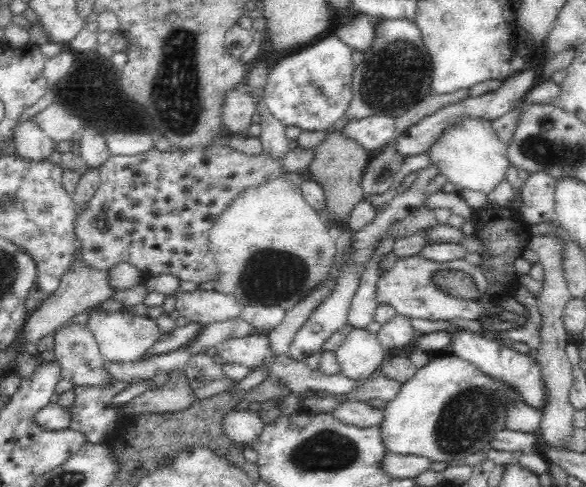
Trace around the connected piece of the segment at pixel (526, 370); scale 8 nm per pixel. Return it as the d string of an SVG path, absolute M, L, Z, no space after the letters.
M447 324L444 328L449 328L449 331L453 333L451 344L447 348L448 353L466 362L471 362L489 378L509 385L521 397L523 403L540 411L543 410L548 402L549 390L547 384L542 380L542 369L535 358L531 358L528 353L521 354L521 352L516 352L513 346L509 348L501 340L486 339L483 335L471 330L450 327Z

